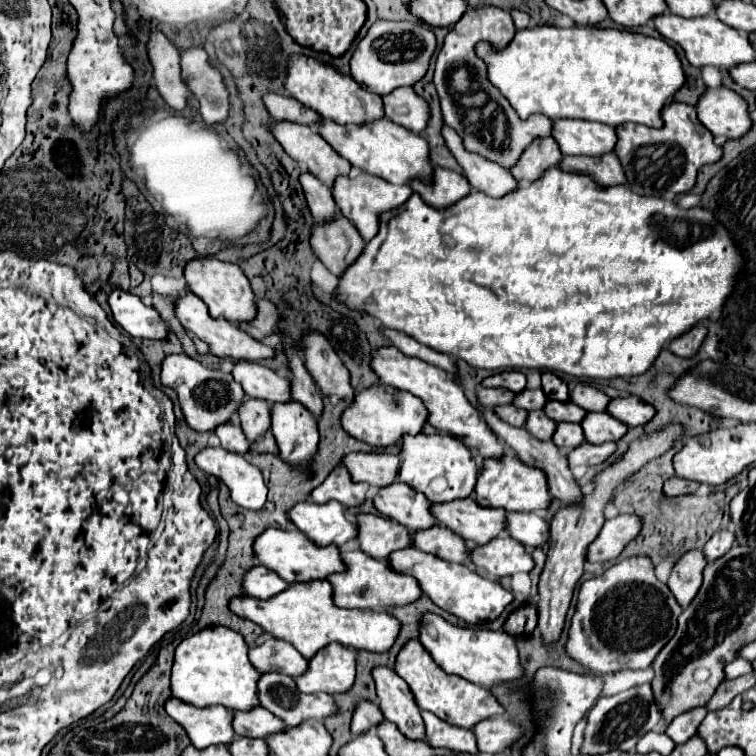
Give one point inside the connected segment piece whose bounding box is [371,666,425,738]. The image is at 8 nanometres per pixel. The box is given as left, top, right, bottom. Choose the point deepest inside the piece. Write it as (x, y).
(395, 700)

